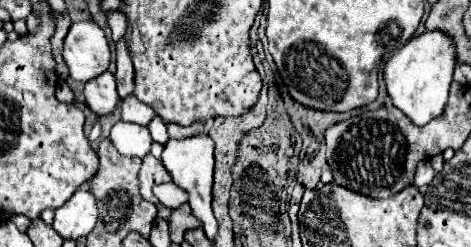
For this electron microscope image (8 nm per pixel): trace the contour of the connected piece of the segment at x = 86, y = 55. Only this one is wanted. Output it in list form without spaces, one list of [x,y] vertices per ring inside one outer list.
[[[76,22],[64,38],[64,62],[76,82],[88,82],[110,66],[110,46],[96,22]]]

